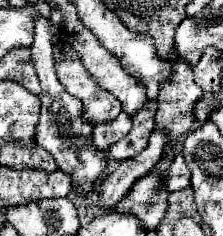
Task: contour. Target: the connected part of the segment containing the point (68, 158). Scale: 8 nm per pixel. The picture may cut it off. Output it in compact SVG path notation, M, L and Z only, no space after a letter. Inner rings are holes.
M46 18L36 20L36 32L34 32L34 44L32 44L32 60L34 60L36 74L38 74L40 84L42 84L42 94L40 94L42 112L40 112L38 132L36 132L36 144L40 144L46 152L50 152L52 158L56 160L58 168L72 178L74 192L78 192L80 196L86 196L88 192L92 192L94 182L106 170L108 158L106 158L106 154L102 150L94 148L94 144L92 144L94 126L88 124L86 120L82 120L82 102L76 100L74 96L70 96L56 78L54 52L52 52L50 38L52 38L52 32L50 32L48 20Z

